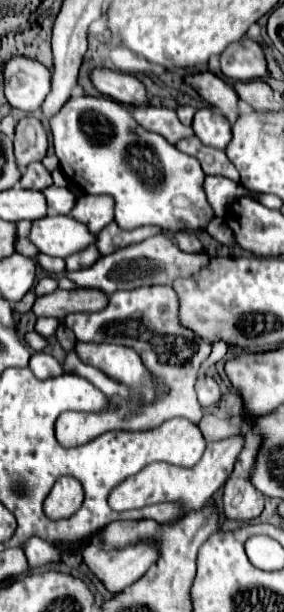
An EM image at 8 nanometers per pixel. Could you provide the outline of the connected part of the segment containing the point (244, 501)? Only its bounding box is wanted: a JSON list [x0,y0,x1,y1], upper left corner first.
[223,431,265,521]

